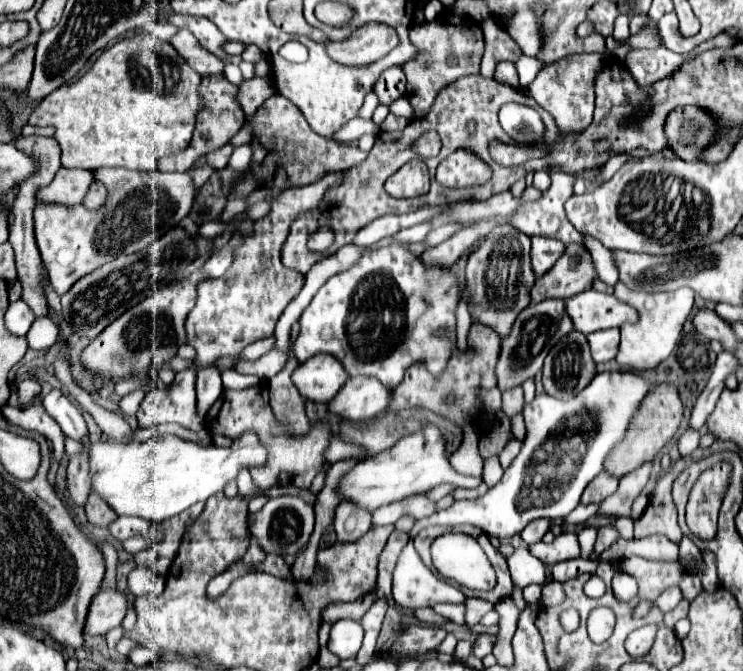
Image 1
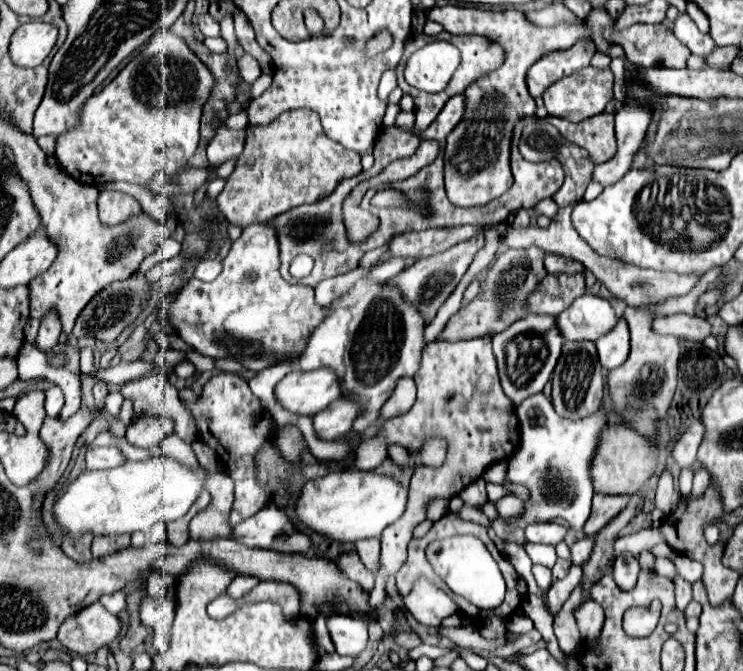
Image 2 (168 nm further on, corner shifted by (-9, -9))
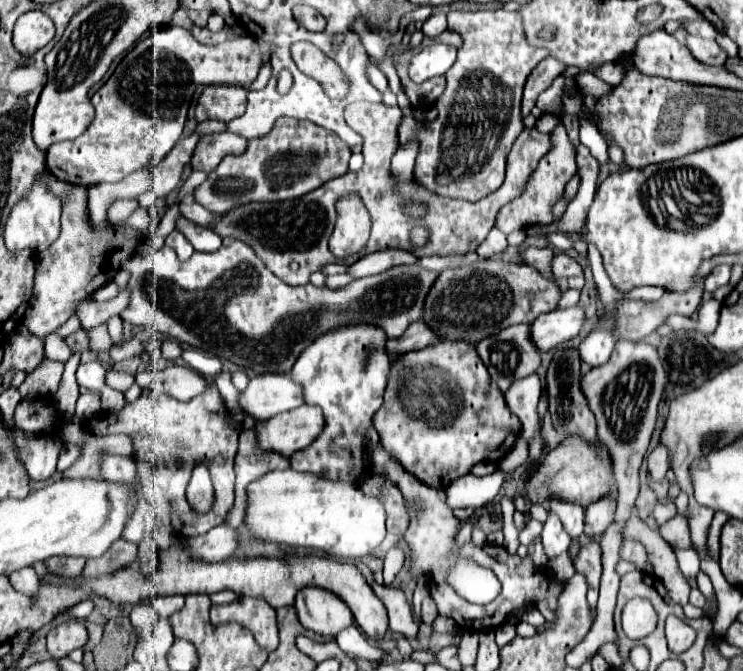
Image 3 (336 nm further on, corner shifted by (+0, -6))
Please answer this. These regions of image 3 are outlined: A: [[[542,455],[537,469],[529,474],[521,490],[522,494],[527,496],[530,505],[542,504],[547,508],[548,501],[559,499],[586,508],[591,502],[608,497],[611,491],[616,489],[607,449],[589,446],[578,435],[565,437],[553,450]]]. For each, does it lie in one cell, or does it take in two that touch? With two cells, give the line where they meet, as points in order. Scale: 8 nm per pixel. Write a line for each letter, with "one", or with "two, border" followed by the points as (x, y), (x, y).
A: one

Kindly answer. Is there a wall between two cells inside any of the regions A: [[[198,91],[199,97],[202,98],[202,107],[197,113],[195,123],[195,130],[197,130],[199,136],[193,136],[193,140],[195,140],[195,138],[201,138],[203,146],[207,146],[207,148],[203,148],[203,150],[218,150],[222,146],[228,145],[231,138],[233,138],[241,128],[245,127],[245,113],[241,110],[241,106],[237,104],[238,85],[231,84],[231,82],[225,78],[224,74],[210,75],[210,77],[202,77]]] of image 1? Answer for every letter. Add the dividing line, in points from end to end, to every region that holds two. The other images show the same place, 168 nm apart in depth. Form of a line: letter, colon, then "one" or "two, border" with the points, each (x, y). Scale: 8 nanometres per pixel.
A: one

